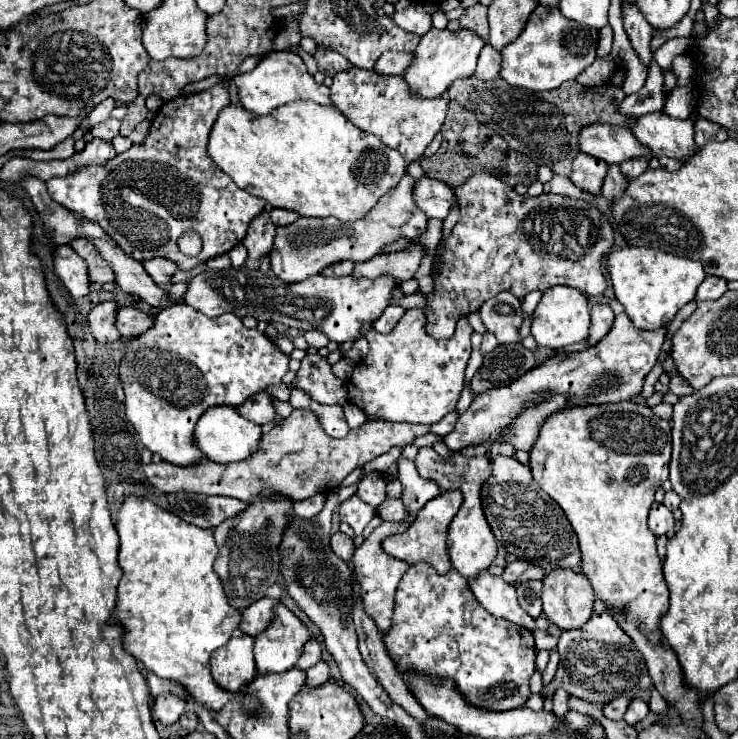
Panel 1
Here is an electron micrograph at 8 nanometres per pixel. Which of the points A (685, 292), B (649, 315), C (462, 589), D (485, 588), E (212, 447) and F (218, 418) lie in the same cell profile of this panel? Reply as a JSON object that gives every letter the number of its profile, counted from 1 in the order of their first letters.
{"A":1,"B":1,"C":2,"D":3,"E":4,"F":4}

